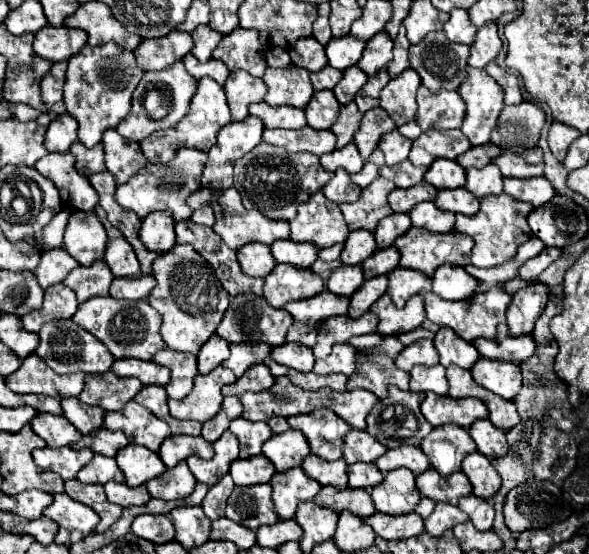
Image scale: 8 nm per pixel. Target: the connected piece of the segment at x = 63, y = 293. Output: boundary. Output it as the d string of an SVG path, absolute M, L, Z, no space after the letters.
M62 283L50 285L44 291L44 305L42 305L42 309L24 315L22 323L24 323L26 331L38 333L44 323L70 319L76 313L76 309L78 309L78 301L76 301L76 295L74 295L72 289L68 289Z

